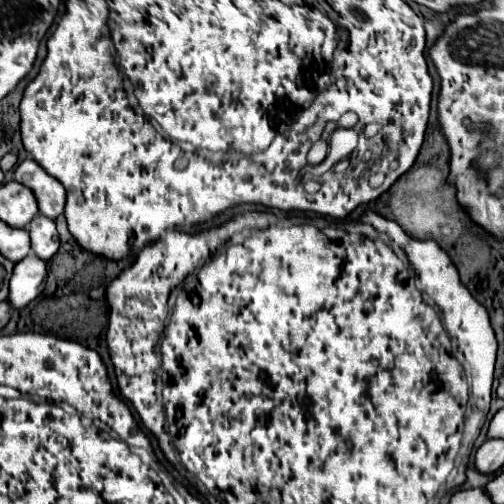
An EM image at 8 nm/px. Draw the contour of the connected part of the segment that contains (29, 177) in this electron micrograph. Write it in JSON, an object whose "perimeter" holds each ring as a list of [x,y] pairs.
{"perimeter":[[[34,159],[22,161],[14,171],[14,179],[34,191],[34,195],[38,199],[38,207],[42,203],[40,211],[46,217],[56,219],[58,215],[64,213],[64,205],[66,205],[64,185],[60,185],[60,181],[56,181],[56,177],[48,175]]]}

